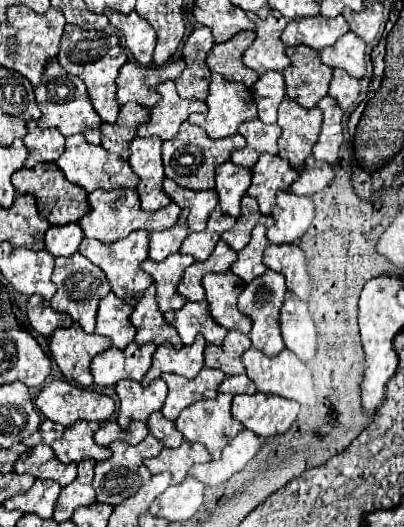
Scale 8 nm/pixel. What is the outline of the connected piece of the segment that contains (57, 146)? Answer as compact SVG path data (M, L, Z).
M30 121L28 133L24 137L24 145L28 147L28 161L26 167L42 161L56 161L64 153L66 137L56 129L40 129L36 121Z

